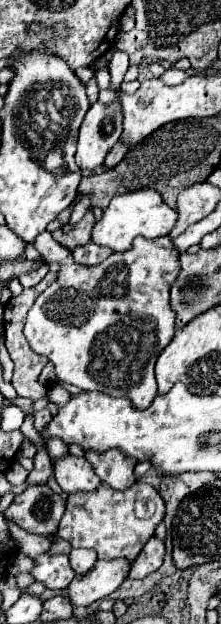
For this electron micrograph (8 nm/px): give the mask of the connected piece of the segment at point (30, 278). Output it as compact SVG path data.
M43 265L43 267L39 267L37 271L29 271L29 273L23 273L21 277L19 277L19 281L21 281L21 285L25 287L25 289L29 289L29 287L33 287L33 285L37 285L45 275L47 275L47 271L49 271L49 265Z

